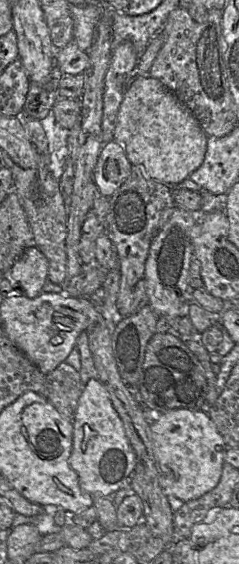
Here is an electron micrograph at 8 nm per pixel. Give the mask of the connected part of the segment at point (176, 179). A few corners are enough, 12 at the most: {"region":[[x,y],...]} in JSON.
{"region":[[136,75],[114,140],[146,176],[178,185],[207,137],[158,79]]}

